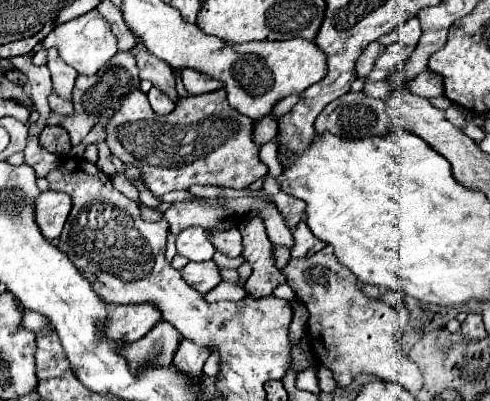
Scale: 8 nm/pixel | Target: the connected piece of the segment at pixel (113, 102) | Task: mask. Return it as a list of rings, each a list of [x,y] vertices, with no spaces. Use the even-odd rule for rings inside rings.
[[[117,52],[117,56],[111,58],[95,76],[77,76],[75,88],[73,88],[73,104],[75,104],[75,116],[73,118],[63,118],[63,120],[53,120],[53,124],[61,124],[63,128],[69,130],[71,142],[79,144],[91,130],[93,124],[105,122],[115,108],[119,108],[121,98],[131,90],[139,86],[139,70],[135,64],[135,56],[129,52]]]

